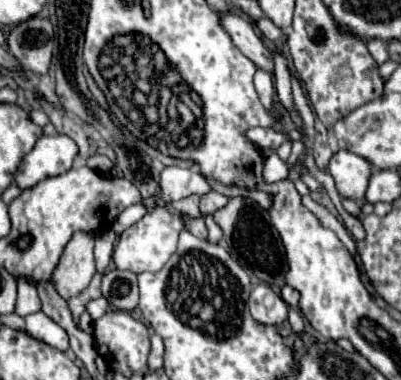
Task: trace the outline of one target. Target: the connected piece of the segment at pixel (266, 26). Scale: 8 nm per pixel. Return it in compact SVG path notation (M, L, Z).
M263 18L263 20L259 20L259 22L257 22L257 28L261 30L261 34L263 34L267 40L273 40L273 42L277 42L277 40L281 40L281 38L283 38L281 30L277 30L277 26L273 26L273 22L271 22L269 18Z

